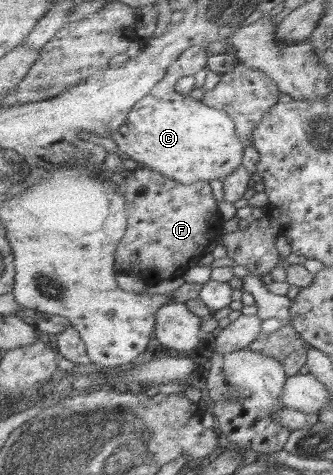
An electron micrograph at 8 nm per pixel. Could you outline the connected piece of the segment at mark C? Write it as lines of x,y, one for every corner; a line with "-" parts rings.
192,46
182,53
166,75
154,89
141,99
128,115
125,123
120,127
120,131
111,134
113,141
118,149
131,159
135,160
140,166
152,168
162,172
165,176
177,179
179,183
188,184
198,181
223,181
228,175
232,175
244,161
244,151
246,144
238,138
236,134
236,122
234,118
224,110
210,107
202,100
196,100
190,94
183,94
176,90
177,81
184,76
190,75
206,67
208,61
208,51
200,46

